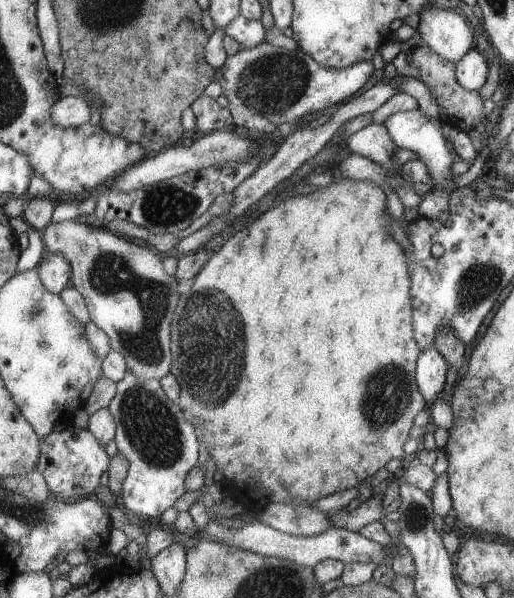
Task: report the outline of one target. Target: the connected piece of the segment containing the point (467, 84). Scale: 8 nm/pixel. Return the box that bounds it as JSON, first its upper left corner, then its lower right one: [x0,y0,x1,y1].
[456,48,488,91]

